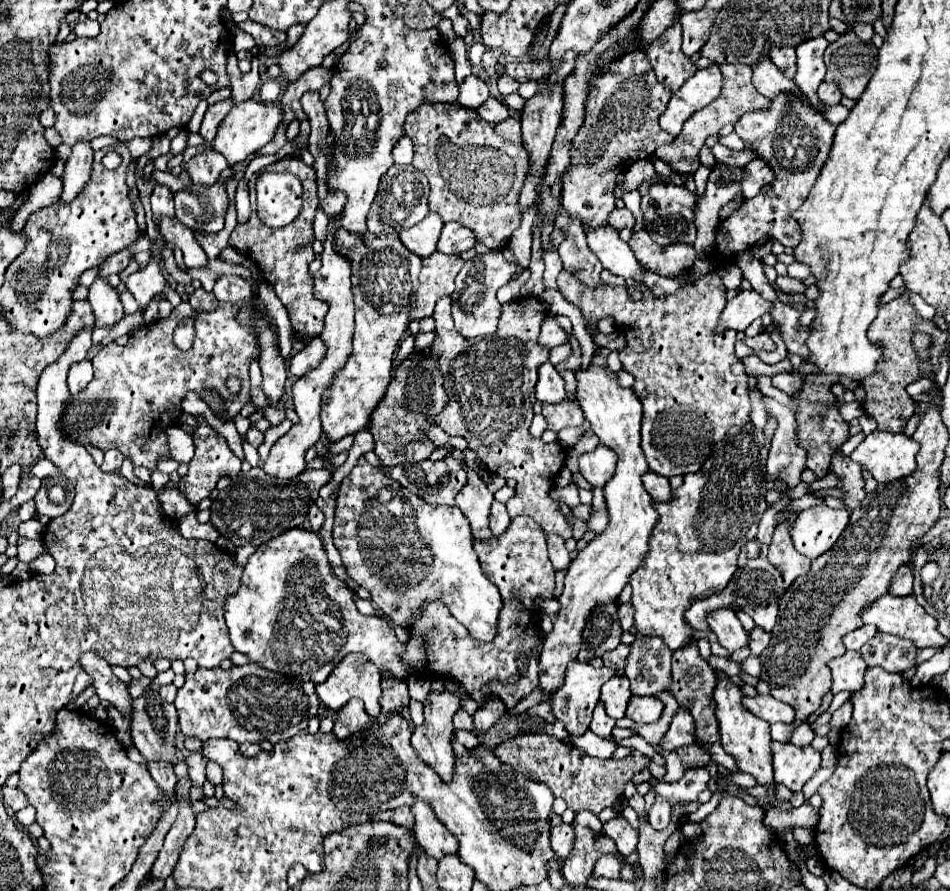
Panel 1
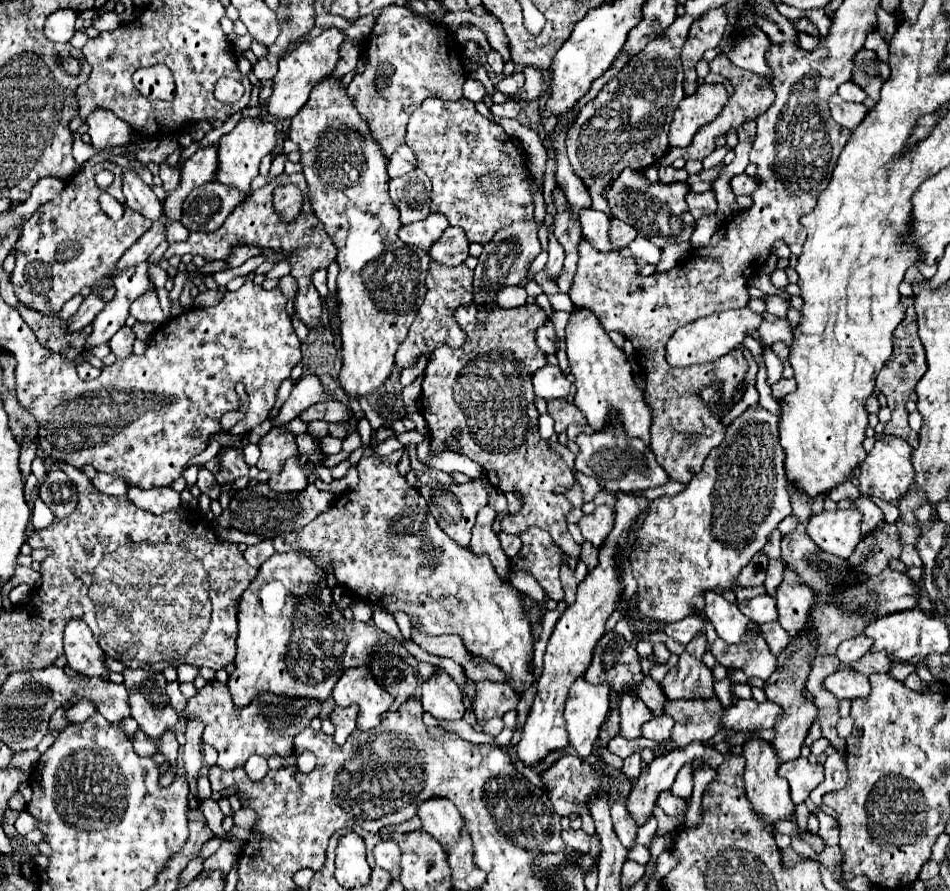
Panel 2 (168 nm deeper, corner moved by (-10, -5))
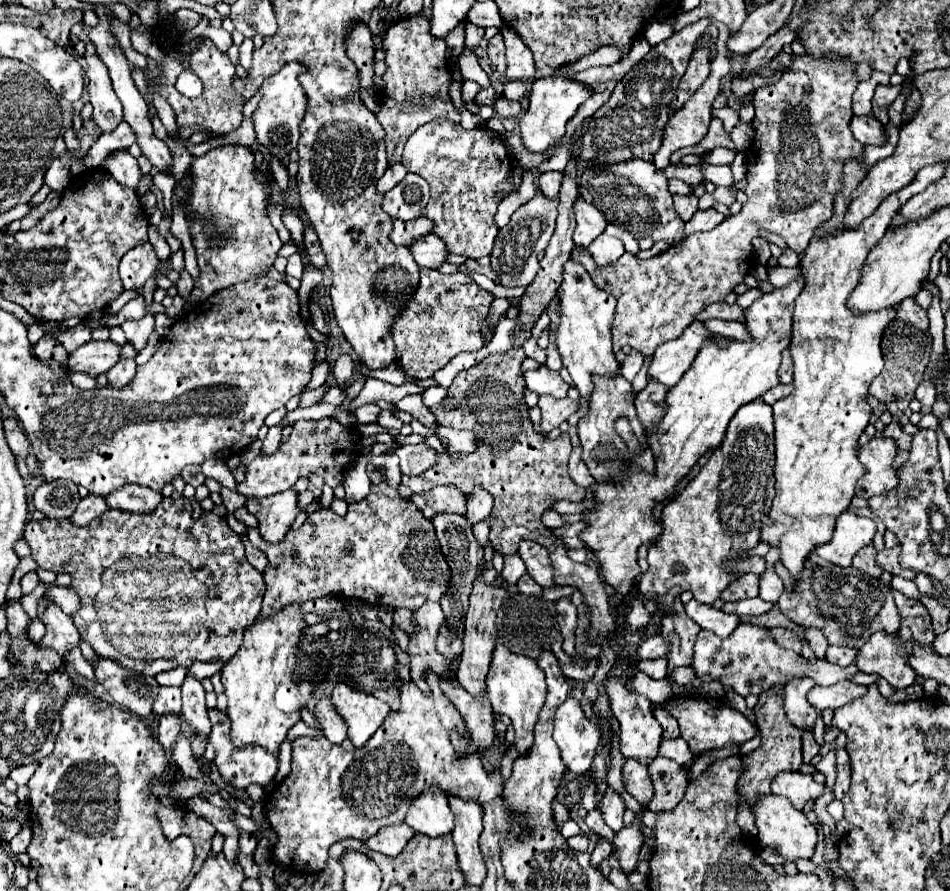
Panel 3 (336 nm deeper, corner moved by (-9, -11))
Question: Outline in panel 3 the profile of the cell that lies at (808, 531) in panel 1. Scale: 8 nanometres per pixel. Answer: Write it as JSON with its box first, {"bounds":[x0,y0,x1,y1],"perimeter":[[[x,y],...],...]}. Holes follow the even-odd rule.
{"bounds":[816,510,876,568],"perimeter":[[[846,510],[840,514],[836,528],[834,528],[834,538],[828,544],[822,544],[816,548],[816,554],[828,560],[830,564],[848,568],[852,564],[854,554],[872,544],[872,538],[876,534],[876,522],[872,518],[858,516],[856,512]]]}

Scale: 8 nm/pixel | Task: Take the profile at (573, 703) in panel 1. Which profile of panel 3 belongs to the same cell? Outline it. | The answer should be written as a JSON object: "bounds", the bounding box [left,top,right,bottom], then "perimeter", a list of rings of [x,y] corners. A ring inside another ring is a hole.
{"bounds":[554,696,600,776],"perimeter":[[[568,696],[556,710],[554,740],[566,768],[576,776],[584,776],[596,756],[600,730],[586,720],[580,704],[572,696]]]}

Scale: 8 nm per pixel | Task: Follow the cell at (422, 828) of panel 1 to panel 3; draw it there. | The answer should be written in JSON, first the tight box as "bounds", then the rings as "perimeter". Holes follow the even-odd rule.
{"bounds":[404,784,454,836],"perimeter":[[[436,784],[422,790],[416,800],[412,800],[406,820],[404,820],[414,832],[426,834],[426,836],[442,836],[452,832],[454,816],[448,808],[448,798],[442,788]]]}

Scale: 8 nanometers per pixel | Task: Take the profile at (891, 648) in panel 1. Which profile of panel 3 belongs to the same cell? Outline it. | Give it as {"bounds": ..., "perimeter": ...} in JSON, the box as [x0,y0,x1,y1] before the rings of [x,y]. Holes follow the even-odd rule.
{"bounds":[690,624,858,698],"perimeter":[[[738,624],[738,628],[728,636],[720,638],[714,632],[700,630],[696,642],[694,642],[694,656],[690,668],[694,670],[696,678],[702,682],[722,682],[724,686],[730,686],[738,696],[746,698],[750,694],[760,696],[766,690],[772,690],[776,686],[786,686],[794,678],[812,678],[820,686],[832,686],[840,680],[852,678],[858,668],[856,664],[850,664],[848,668],[836,668],[834,664],[828,664],[826,660],[806,660],[800,654],[786,650],[774,642],[770,636],[770,630],[758,624]]]}

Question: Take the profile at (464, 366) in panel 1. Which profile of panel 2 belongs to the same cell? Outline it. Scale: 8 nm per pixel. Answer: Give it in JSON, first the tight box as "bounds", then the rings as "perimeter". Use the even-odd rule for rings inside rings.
{"bounds":[421,304,581,558],"perimeter":[[[523,304],[511,310],[493,306],[485,326],[477,326],[475,308],[459,306],[453,312],[455,322],[467,334],[465,344],[461,348],[437,346],[425,370],[421,412],[429,424],[431,450],[443,452],[445,438],[459,428],[459,454],[481,464],[489,482],[501,492],[521,490],[525,496],[521,512],[503,518],[501,528],[511,534],[531,526],[543,528],[567,556],[579,558],[581,548],[567,530],[571,504],[563,496],[563,490],[573,486],[575,478],[565,460],[541,440],[537,428],[533,374],[547,366],[547,354],[537,346],[535,332],[549,322],[549,314],[539,304]]]}

